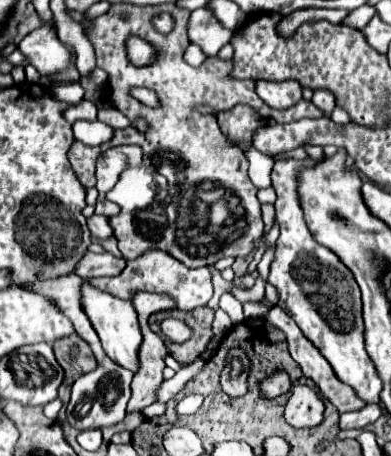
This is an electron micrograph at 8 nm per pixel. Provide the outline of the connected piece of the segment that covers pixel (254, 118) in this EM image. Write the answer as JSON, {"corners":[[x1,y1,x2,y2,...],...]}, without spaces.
{"corners":[[235,105,231,111,221,111,217,115,217,121,233,145,239,145,243,141,251,143,251,133,257,127,267,125,267,119,263,119,257,111,247,105]]}

